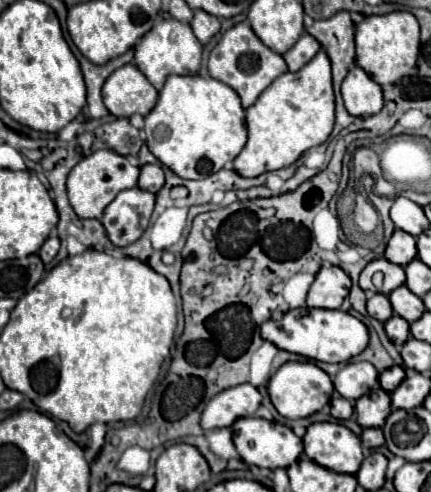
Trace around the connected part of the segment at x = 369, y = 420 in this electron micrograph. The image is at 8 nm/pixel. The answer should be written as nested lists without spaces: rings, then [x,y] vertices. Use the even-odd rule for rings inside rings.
[[[373,389],[355,401],[355,411],[361,427],[381,427],[391,413],[391,395],[383,389]]]

